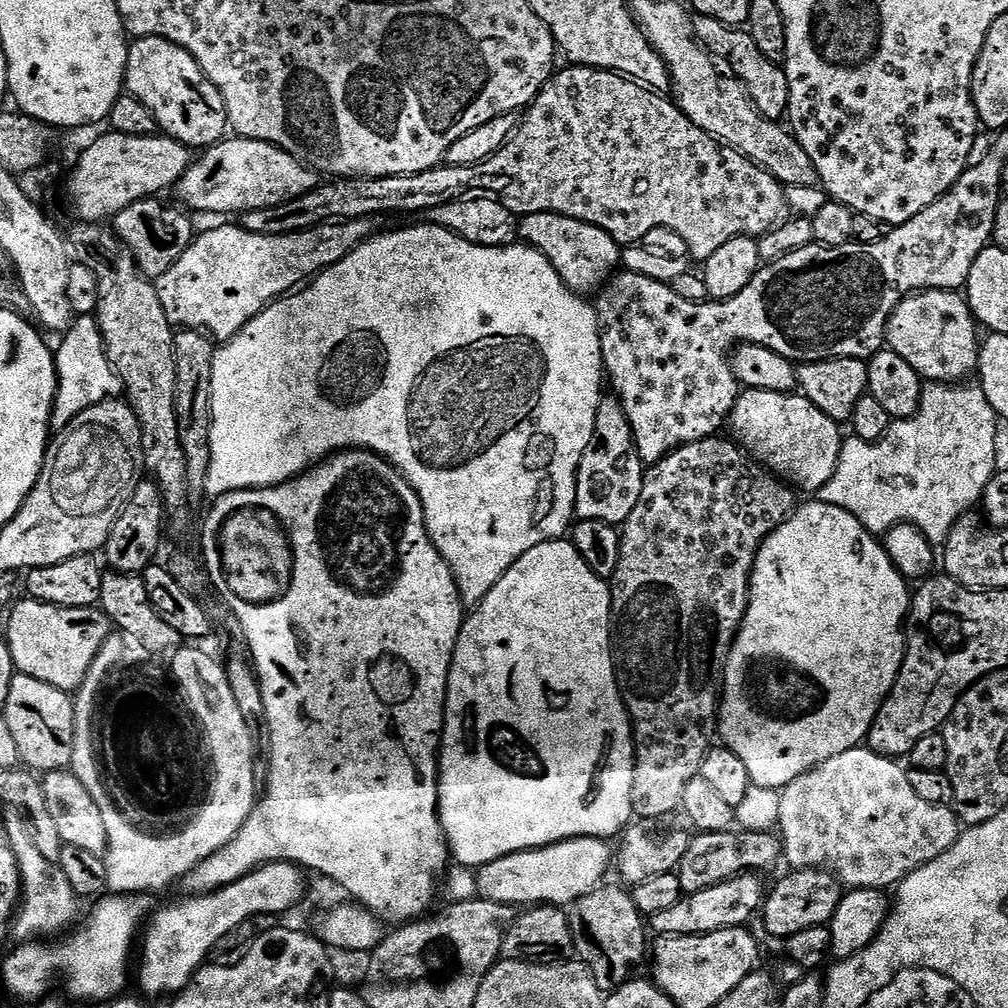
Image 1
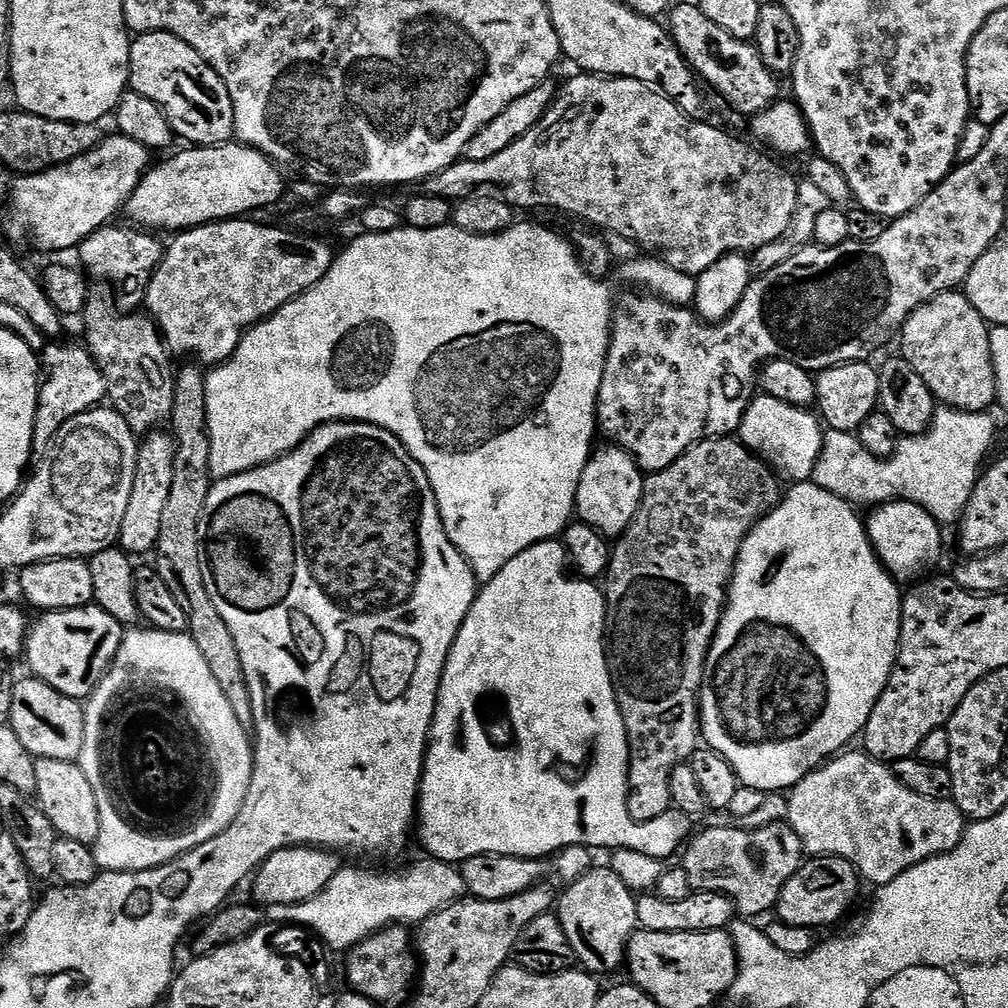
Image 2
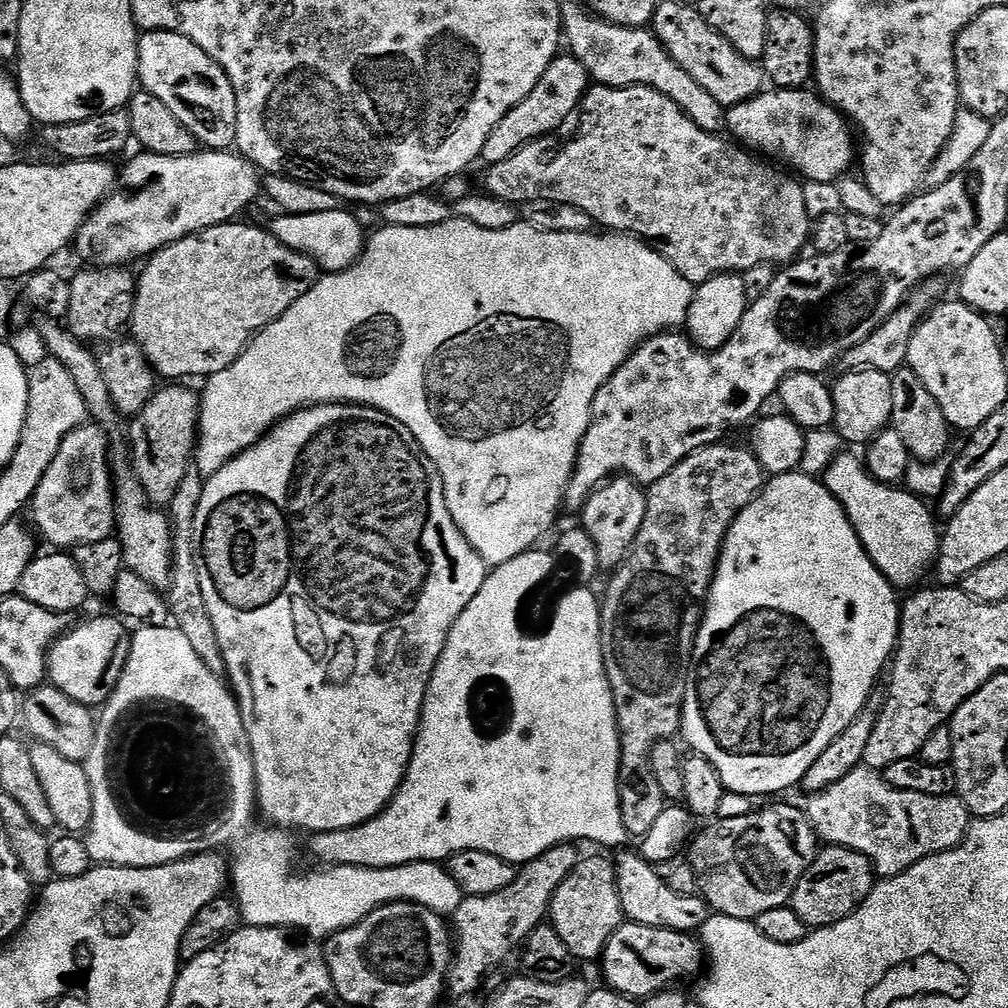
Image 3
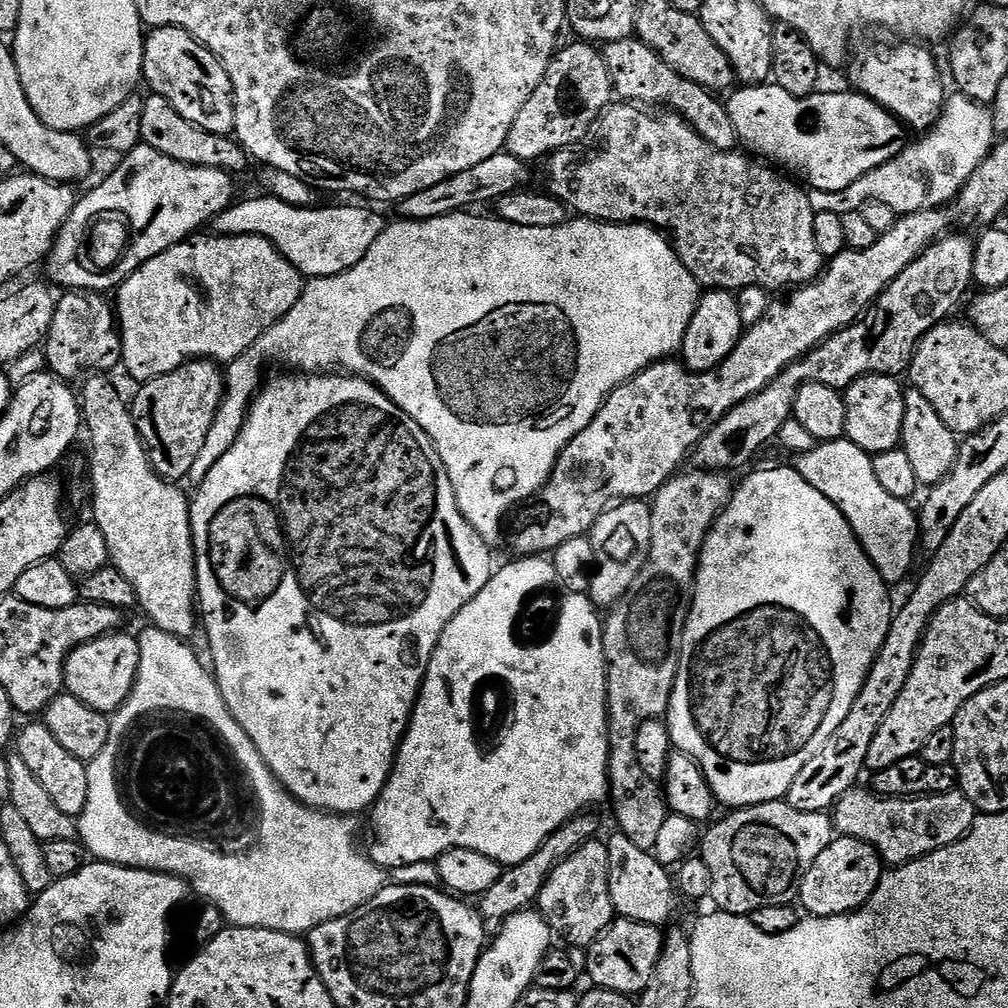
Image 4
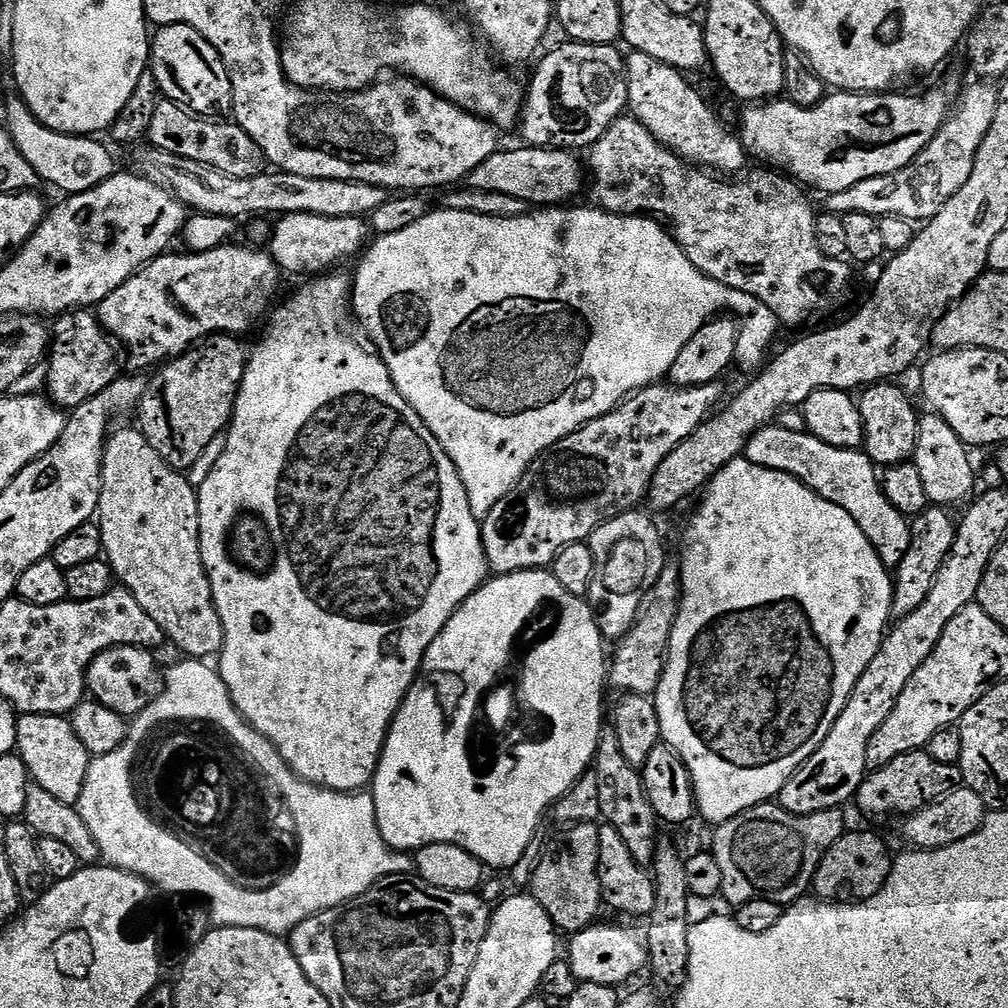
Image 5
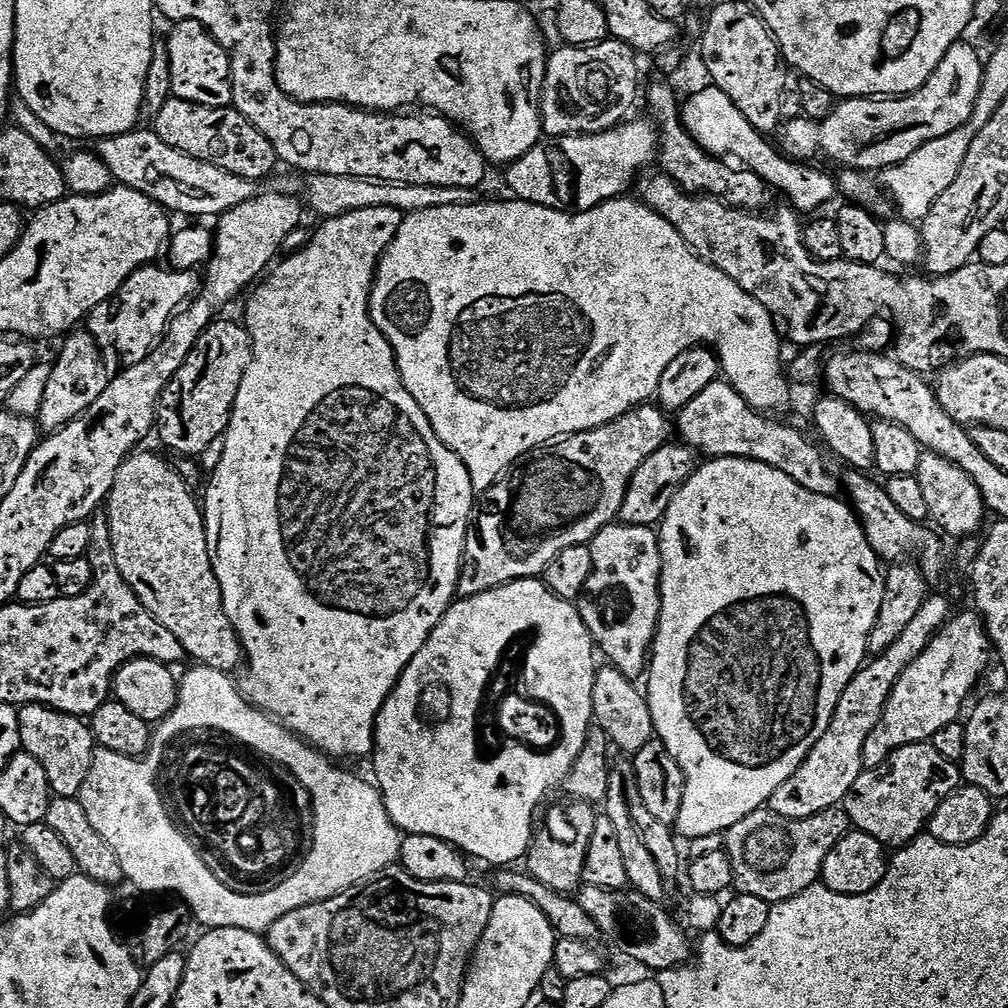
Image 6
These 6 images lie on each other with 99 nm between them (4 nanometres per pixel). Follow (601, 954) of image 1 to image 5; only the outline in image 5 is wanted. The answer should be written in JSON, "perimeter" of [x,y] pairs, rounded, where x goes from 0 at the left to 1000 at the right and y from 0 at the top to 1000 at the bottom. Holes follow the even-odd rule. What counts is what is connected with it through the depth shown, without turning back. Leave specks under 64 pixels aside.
{"perimeter":[[[568,817],[563,822],[563,830],[556,833],[552,841],[537,848],[528,868],[526,888],[542,903],[548,917],[557,926],[576,925],[592,916],[597,902],[595,868],[593,867],[593,827],[595,817]]]}

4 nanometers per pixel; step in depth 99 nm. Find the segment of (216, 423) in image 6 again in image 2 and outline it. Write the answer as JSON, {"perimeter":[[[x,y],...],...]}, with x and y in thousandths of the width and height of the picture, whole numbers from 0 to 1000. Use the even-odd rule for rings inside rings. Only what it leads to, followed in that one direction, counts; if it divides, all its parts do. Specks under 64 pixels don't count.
{"perimeter":[[[156,427],[144,432],[138,438],[138,442],[133,486],[129,486],[129,498],[125,501],[125,514],[121,514],[117,537],[118,543],[135,554],[142,548],[150,549],[157,538],[157,526],[161,526],[161,509],[165,506],[169,482],[173,479],[175,438],[166,428]]]}

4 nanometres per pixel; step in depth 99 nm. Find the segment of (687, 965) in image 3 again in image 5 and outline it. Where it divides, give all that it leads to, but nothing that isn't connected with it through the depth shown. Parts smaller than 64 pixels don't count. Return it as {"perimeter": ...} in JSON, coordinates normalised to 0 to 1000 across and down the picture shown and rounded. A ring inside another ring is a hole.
{"perimeter":[[[592,915],[576,925],[566,926],[562,951],[565,962],[569,962],[572,974],[593,974],[597,978],[611,980],[622,972],[627,972],[643,956],[643,938],[631,925],[623,921],[614,921],[611,917]]]}

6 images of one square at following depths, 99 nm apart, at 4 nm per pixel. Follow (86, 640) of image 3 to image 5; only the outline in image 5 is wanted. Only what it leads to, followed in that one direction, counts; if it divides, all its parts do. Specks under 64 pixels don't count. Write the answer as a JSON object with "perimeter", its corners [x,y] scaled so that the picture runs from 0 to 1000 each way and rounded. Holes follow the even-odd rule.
{"perimeter":[[[121,641],[110,643],[97,649],[89,657],[85,687],[90,693],[113,704],[113,708],[124,712],[134,712],[154,693],[159,683],[160,664],[155,664],[155,655],[146,643]]]}

